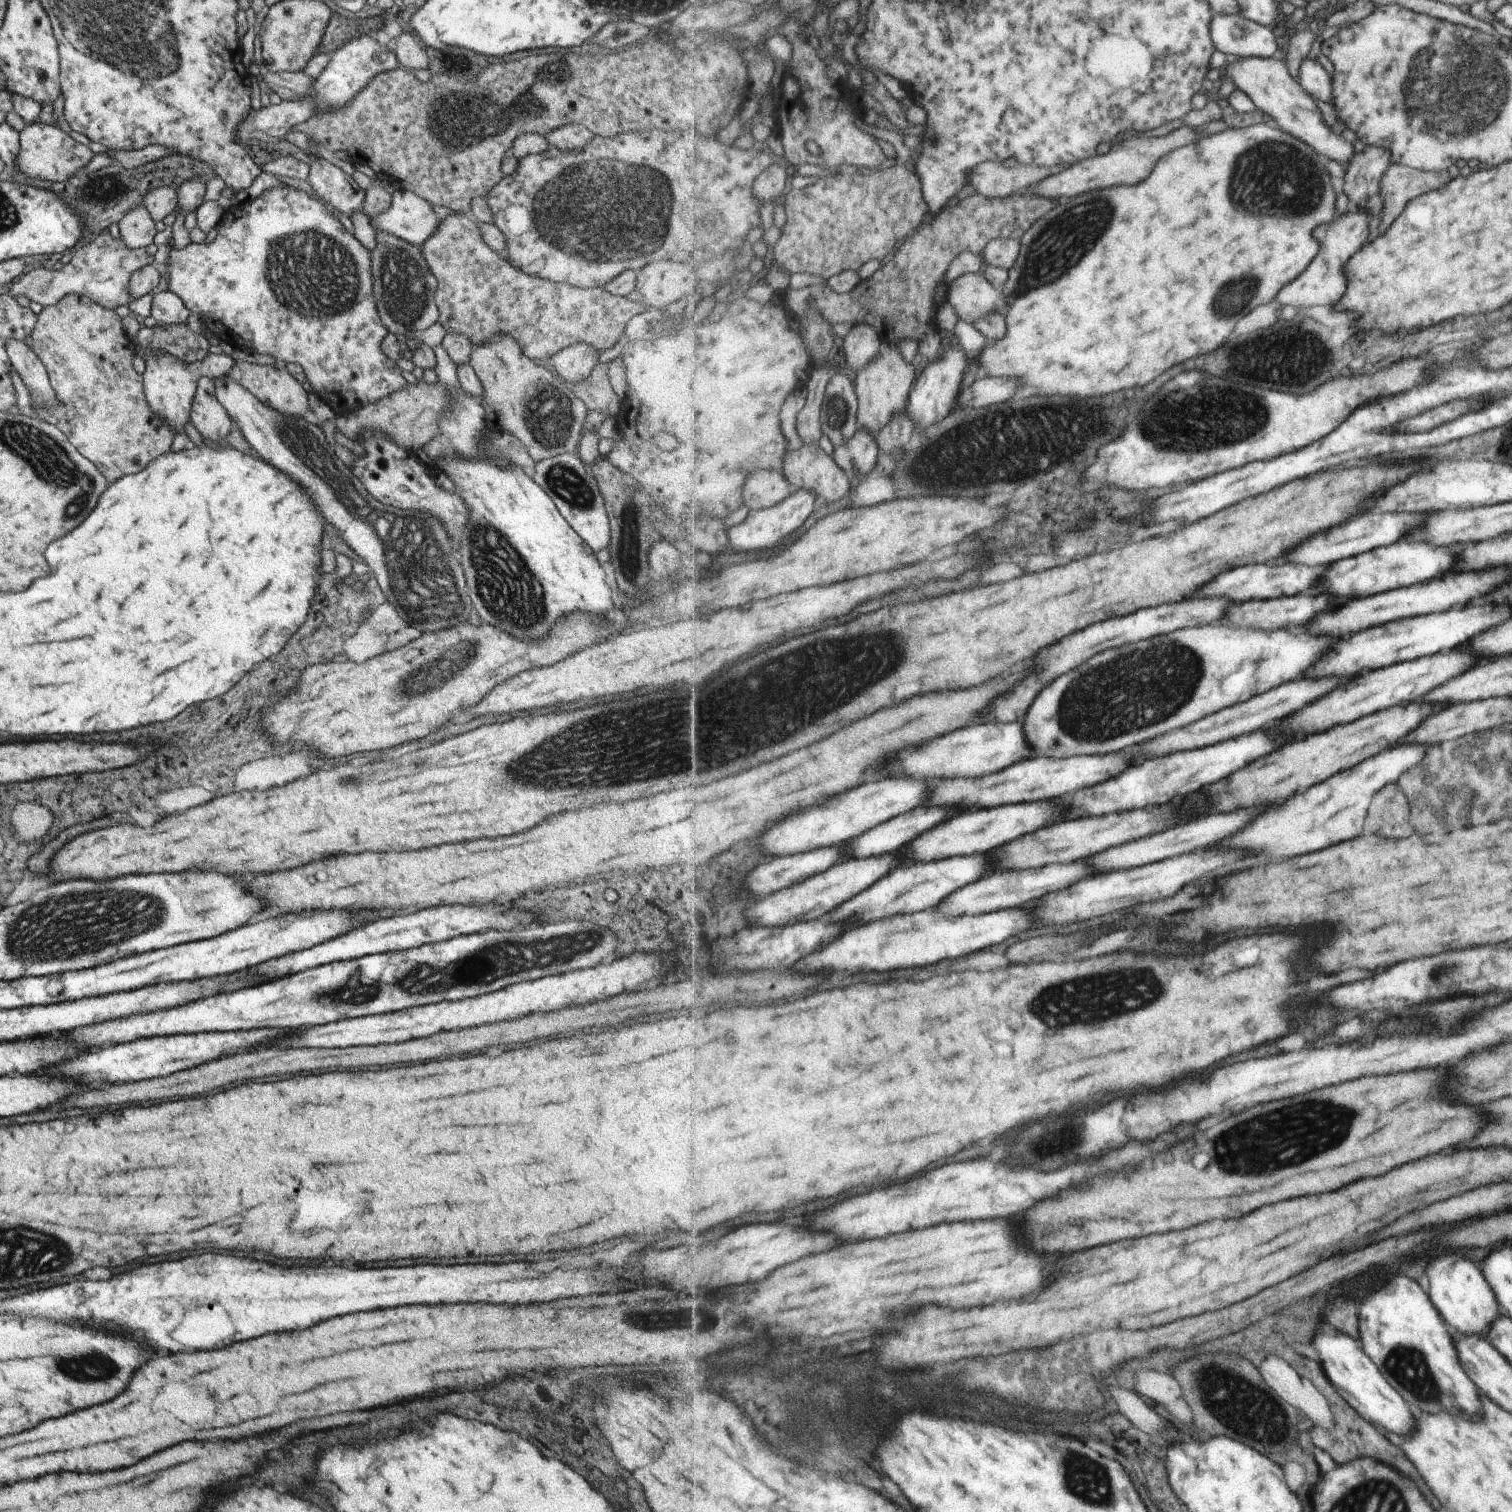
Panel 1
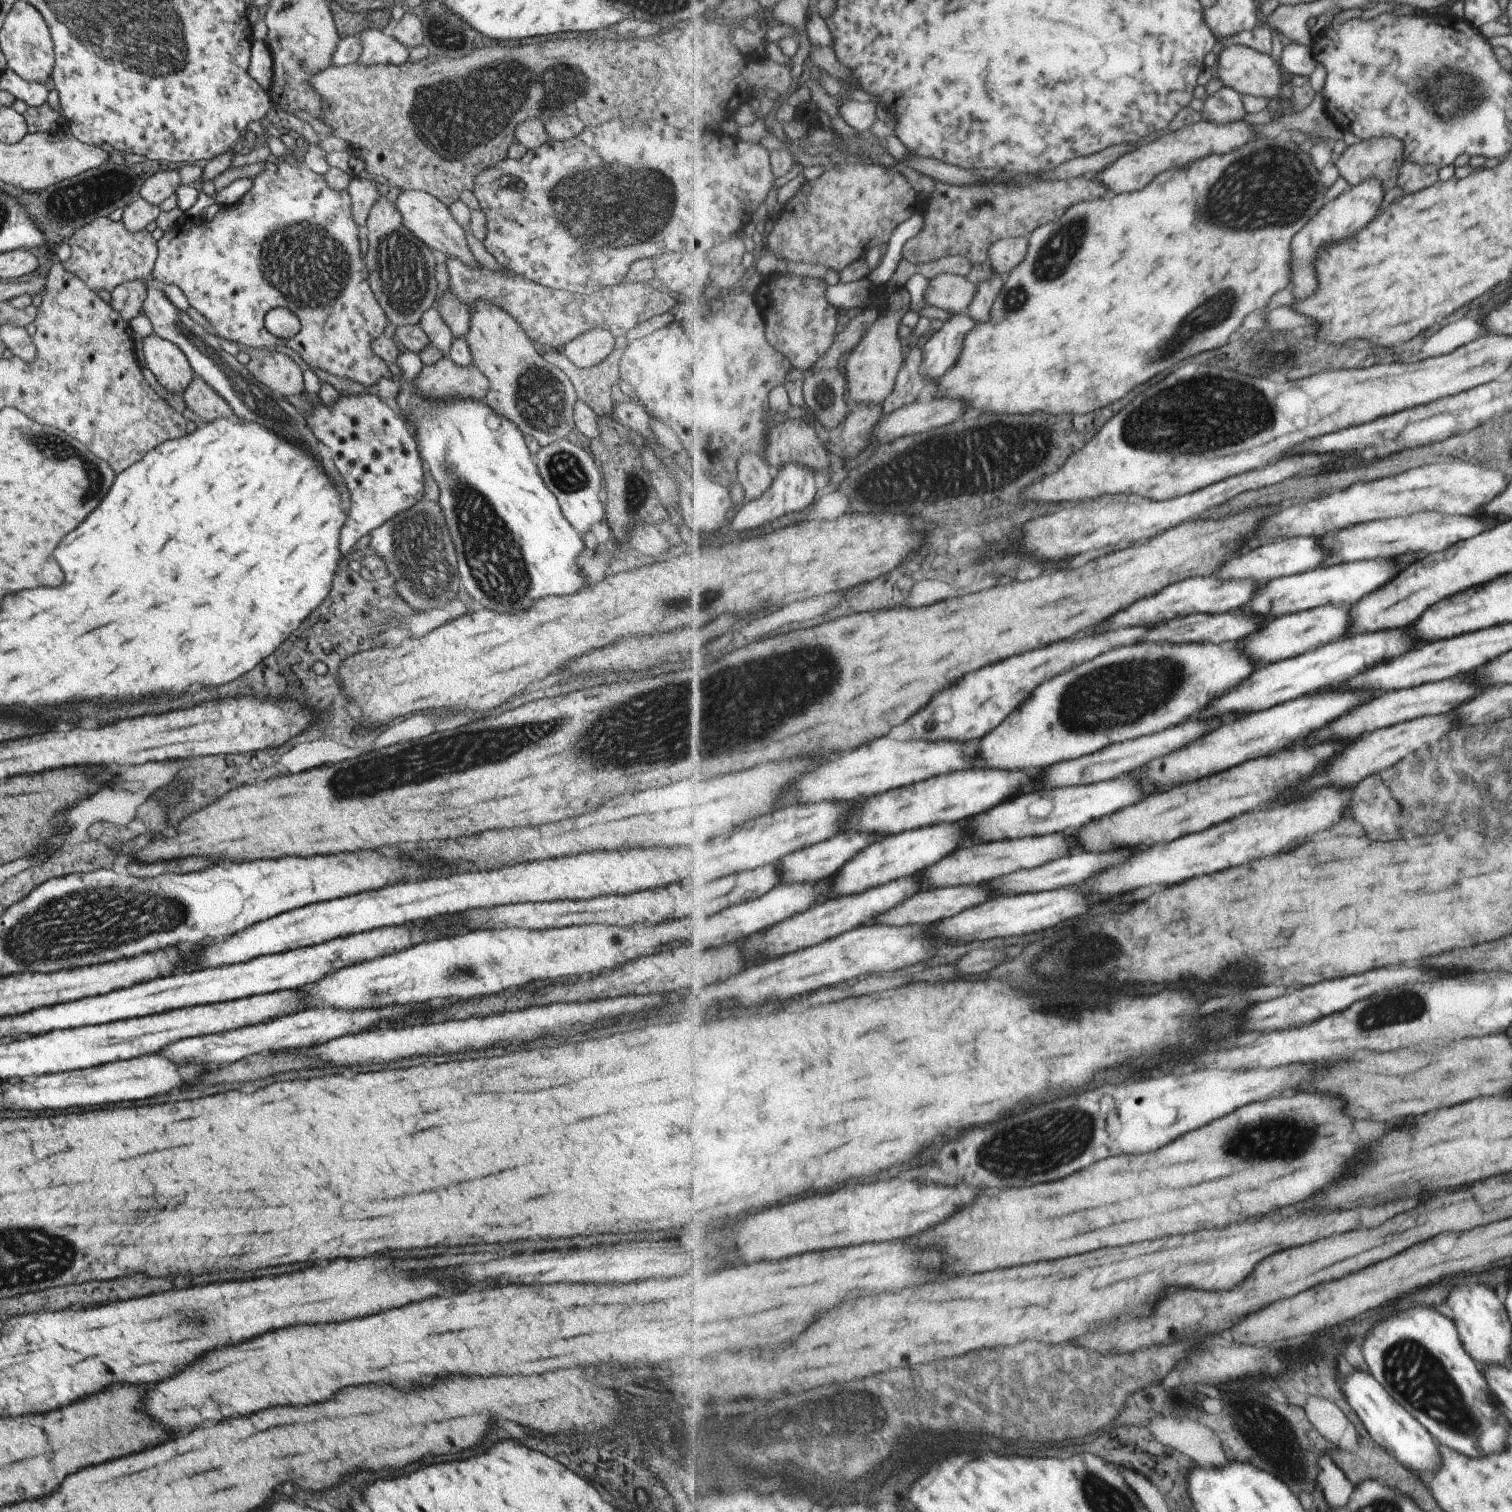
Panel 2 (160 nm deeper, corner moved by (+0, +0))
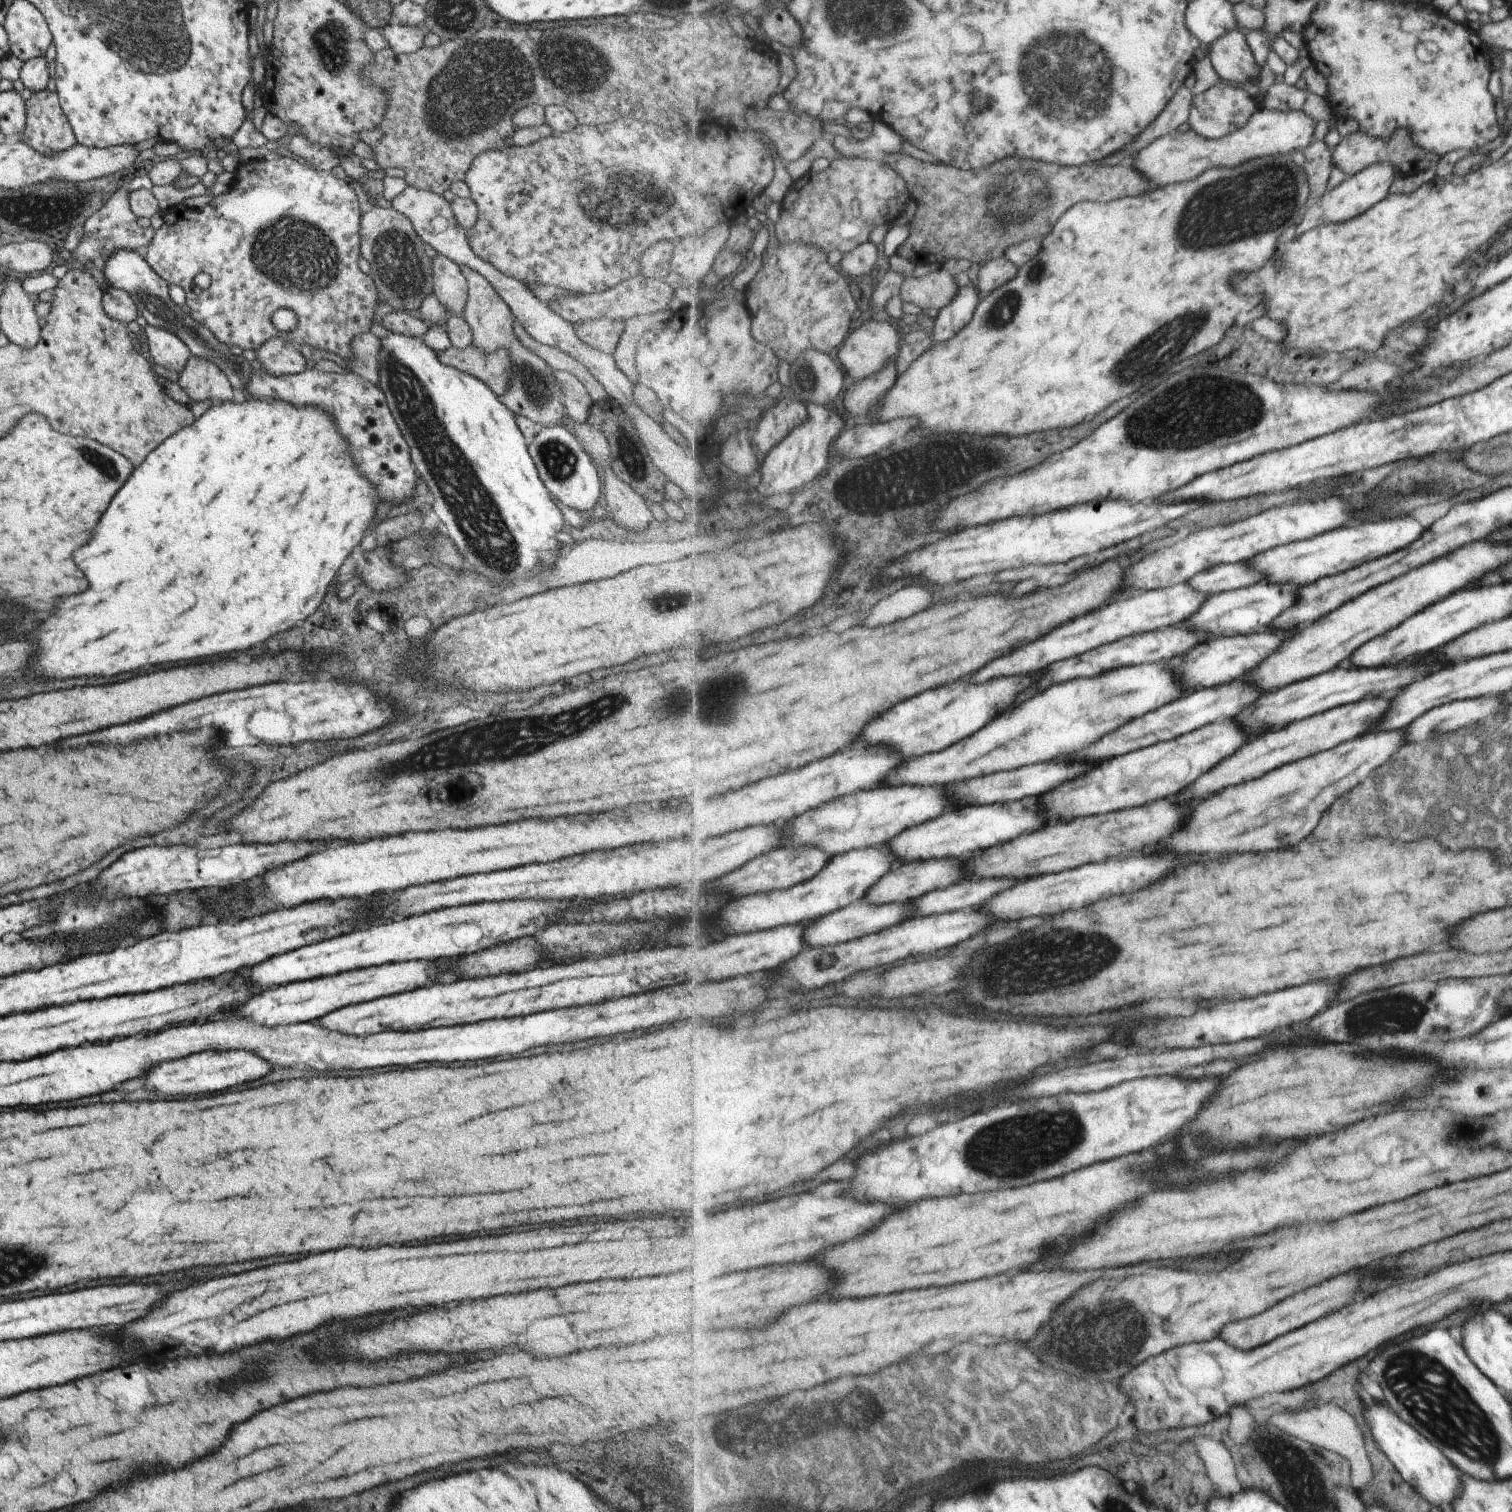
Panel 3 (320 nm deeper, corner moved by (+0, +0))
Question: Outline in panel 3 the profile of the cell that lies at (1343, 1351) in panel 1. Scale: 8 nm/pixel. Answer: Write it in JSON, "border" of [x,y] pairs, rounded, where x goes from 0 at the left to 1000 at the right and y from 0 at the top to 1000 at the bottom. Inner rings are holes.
{"border":[[[907,926],[906,930],[901,929],[901,935],[906,943],[909,953],[913,960],[920,966],[927,978],[945,995],[954,998],[956,996],[958,999],[967,986],[967,980],[966,974],[958,964],[933,942],[927,940],[915,927]]]}

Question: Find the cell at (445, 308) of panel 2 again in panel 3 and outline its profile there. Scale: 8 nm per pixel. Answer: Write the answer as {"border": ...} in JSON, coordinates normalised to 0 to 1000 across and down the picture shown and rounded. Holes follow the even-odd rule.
{"border":[[[294,169],[284,171],[285,192],[289,198],[300,208],[305,208],[309,196],[308,185],[304,177]]]}

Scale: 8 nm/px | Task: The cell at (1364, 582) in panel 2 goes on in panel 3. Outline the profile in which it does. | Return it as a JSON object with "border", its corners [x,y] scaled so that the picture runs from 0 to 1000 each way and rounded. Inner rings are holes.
{"border":[[[833,385],[819,390],[810,391],[799,396],[799,398],[791,406],[788,407],[780,415],[784,414],[792,419],[798,419],[800,421],[816,421],[819,420],[837,418],[841,410],[843,410],[851,402],[856,399],[858,387],[844,387]]]}

